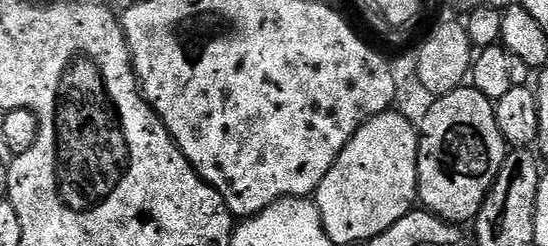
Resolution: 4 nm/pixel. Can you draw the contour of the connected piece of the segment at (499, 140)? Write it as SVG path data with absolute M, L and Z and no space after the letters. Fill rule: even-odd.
M471 85L456 87L451 93L434 98L431 113L419 125L417 144L417 198L424 210L443 217L448 223L468 224L476 220L485 194L491 189L507 154L505 138L499 133L494 100L483 97Z

